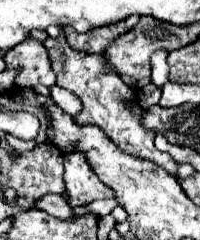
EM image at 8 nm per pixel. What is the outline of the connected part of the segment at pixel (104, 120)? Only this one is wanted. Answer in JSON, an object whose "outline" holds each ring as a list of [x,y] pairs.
{"outline":[[[60,32],[56,38],[46,38],[44,46],[50,54],[50,62],[52,62],[52,70],[56,72],[56,84],[70,90],[72,94],[76,94],[82,104],[84,110],[76,116],[78,124],[96,124],[100,126],[108,138],[126,154],[138,156],[138,158],[146,158],[156,162],[158,166],[162,166],[166,172],[176,174],[178,164],[170,158],[170,154],[156,150],[154,146],[154,130],[146,130],[142,126],[142,108],[136,104],[126,104],[124,98],[136,98],[136,92],[126,86],[118,74],[114,74],[114,70],[106,72],[106,64],[104,58],[98,54],[88,54],[88,52],[78,52],[74,48],[68,46],[64,34]]]}

